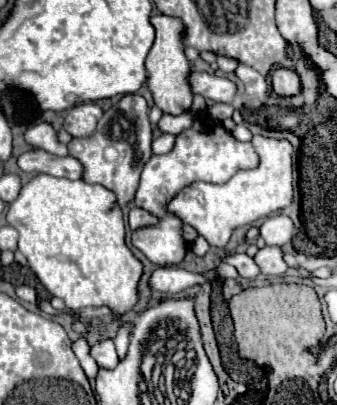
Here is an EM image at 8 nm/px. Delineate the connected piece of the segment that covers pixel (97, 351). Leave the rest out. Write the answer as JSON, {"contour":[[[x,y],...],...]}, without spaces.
{"contour":[[[102,338],[100,342],[96,342],[90,354],[102,368],[114,368],[118,364],[118,354],[116,354],[116,346],[112,338]]]}

